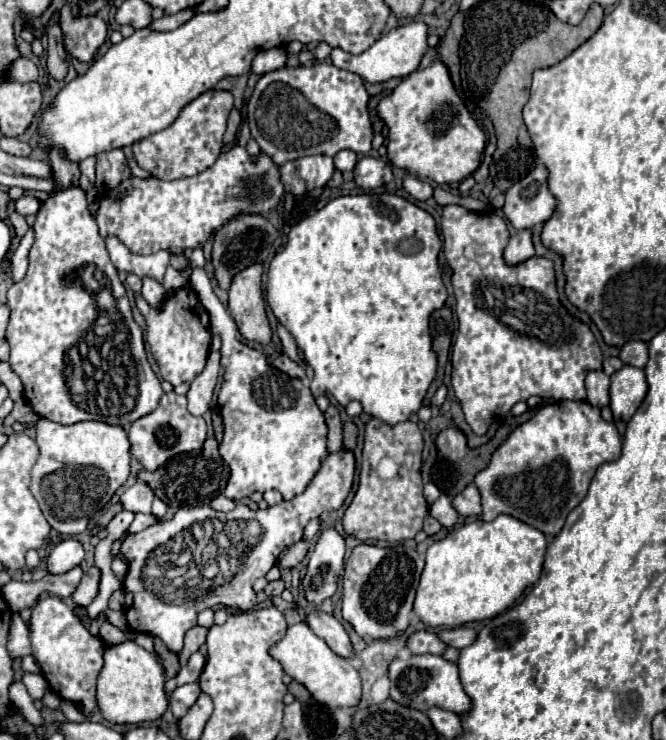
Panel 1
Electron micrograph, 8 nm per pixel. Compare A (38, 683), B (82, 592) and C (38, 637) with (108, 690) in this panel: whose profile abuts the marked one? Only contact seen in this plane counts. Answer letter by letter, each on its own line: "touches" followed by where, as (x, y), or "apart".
A: apart
B: apart
C: touches (98, 675)

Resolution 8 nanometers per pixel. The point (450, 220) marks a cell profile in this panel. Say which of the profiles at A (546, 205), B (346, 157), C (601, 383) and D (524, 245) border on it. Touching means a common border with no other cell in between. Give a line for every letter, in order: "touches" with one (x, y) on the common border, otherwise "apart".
A: touches (504, 219)
B: apart
C: touches (585, 378)
D: touches (512, 265)

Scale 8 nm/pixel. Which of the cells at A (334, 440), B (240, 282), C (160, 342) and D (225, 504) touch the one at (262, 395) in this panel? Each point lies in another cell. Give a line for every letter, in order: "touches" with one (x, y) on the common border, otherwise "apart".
A: touches (327, 432)
B: touches (233, 321)
C: touches (203, 307)
D: touches (228, 497)

